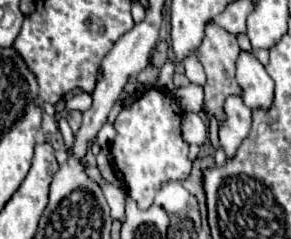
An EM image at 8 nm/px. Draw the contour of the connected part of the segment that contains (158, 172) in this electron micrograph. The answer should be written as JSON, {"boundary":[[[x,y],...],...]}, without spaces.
{"boundary":[[[149,88],[131,106],[123,108],[113,122],[117,136],[111,144],[111,156],[127,194],[141,210],[153,204],[165,182],[185,180],[191,172],[189,144],[181,136],[181,116],[183,110],[171,92]]]}

